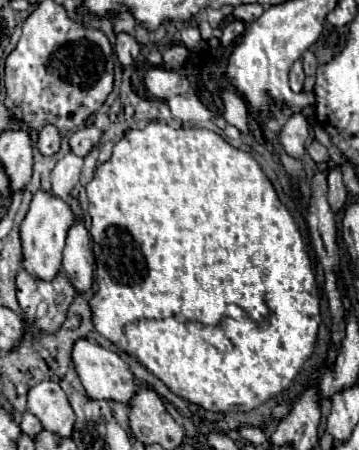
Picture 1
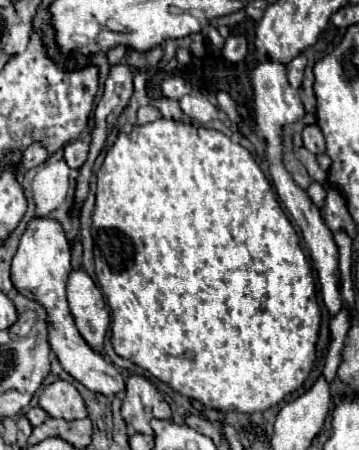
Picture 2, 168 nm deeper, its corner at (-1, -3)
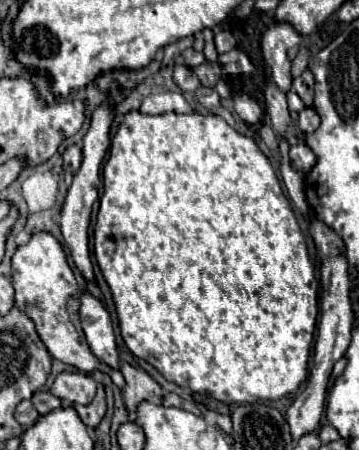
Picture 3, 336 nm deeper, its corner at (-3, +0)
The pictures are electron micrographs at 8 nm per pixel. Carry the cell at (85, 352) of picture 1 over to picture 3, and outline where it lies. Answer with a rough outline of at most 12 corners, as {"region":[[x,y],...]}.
{"region":[[34,234],[12,258],[16,306],[50,356],[82,372],[120,370],[88,348],[80,290],[60,242]]}

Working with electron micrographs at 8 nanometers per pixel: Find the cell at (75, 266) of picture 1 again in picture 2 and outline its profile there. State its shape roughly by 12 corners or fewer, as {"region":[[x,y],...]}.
{"region":[[82,267],[70,271],[68,305],[80,335],[100,351],[110,315]]}

